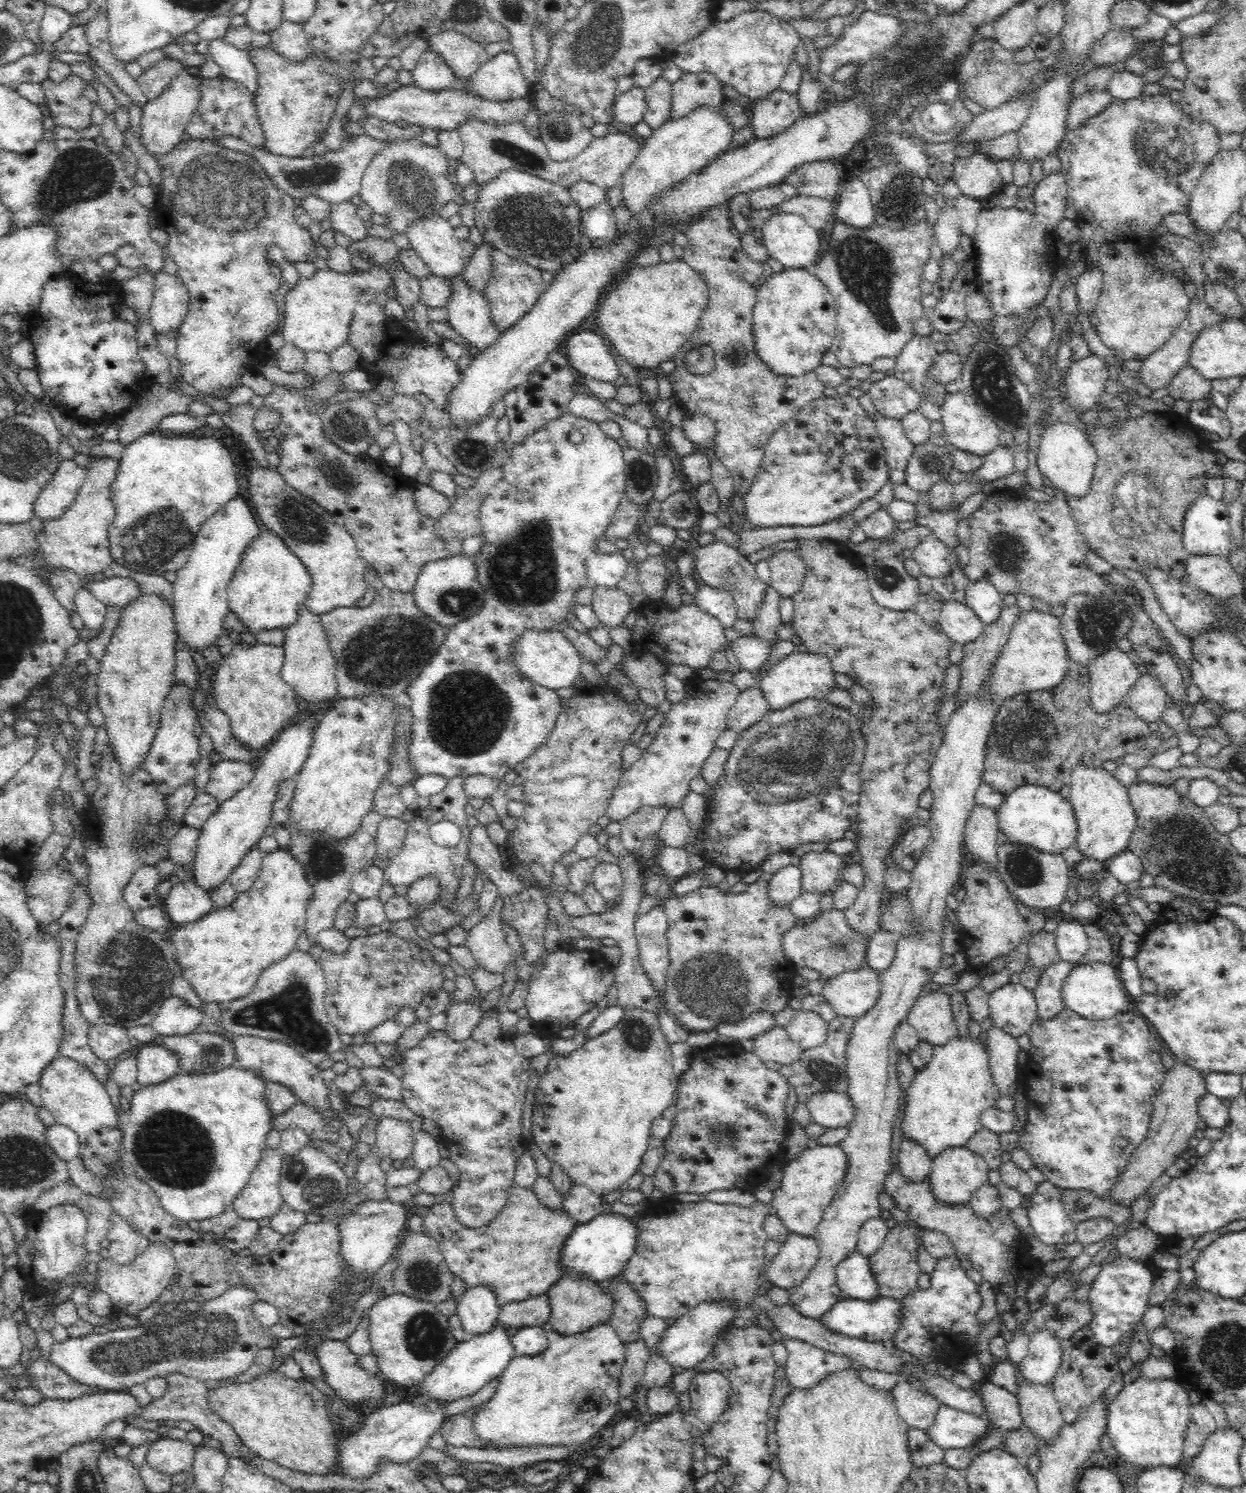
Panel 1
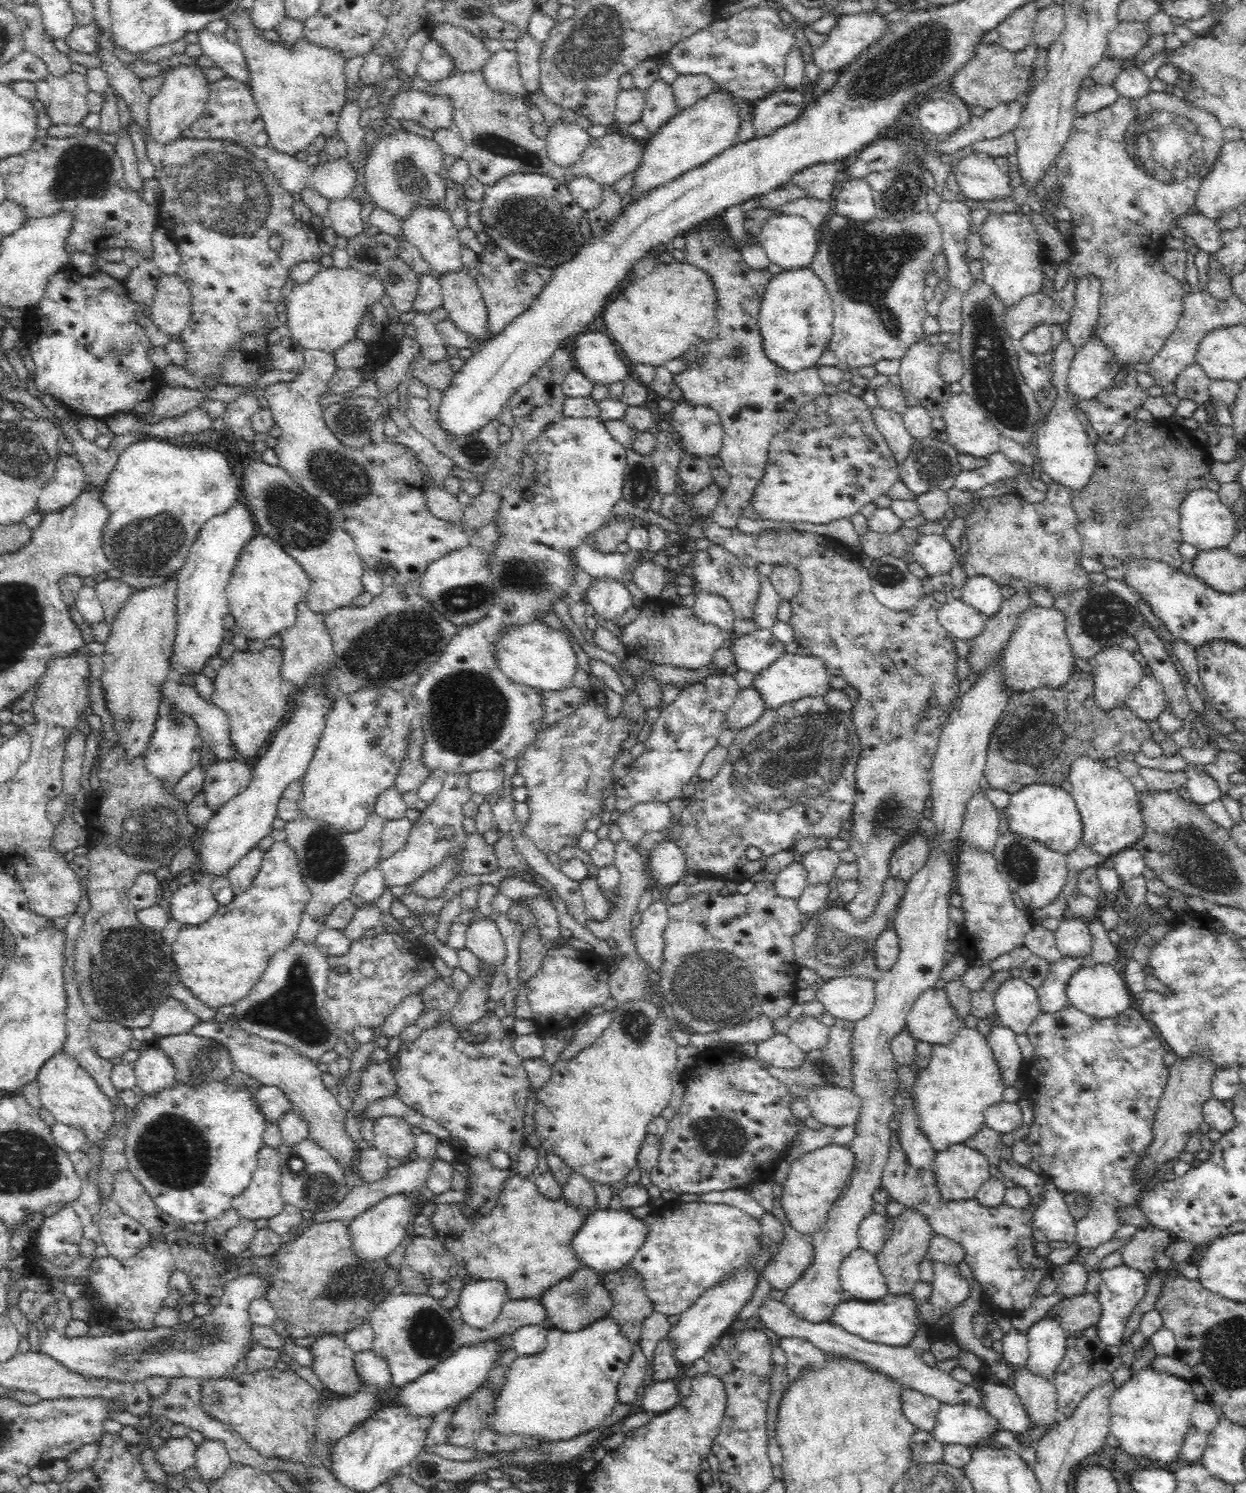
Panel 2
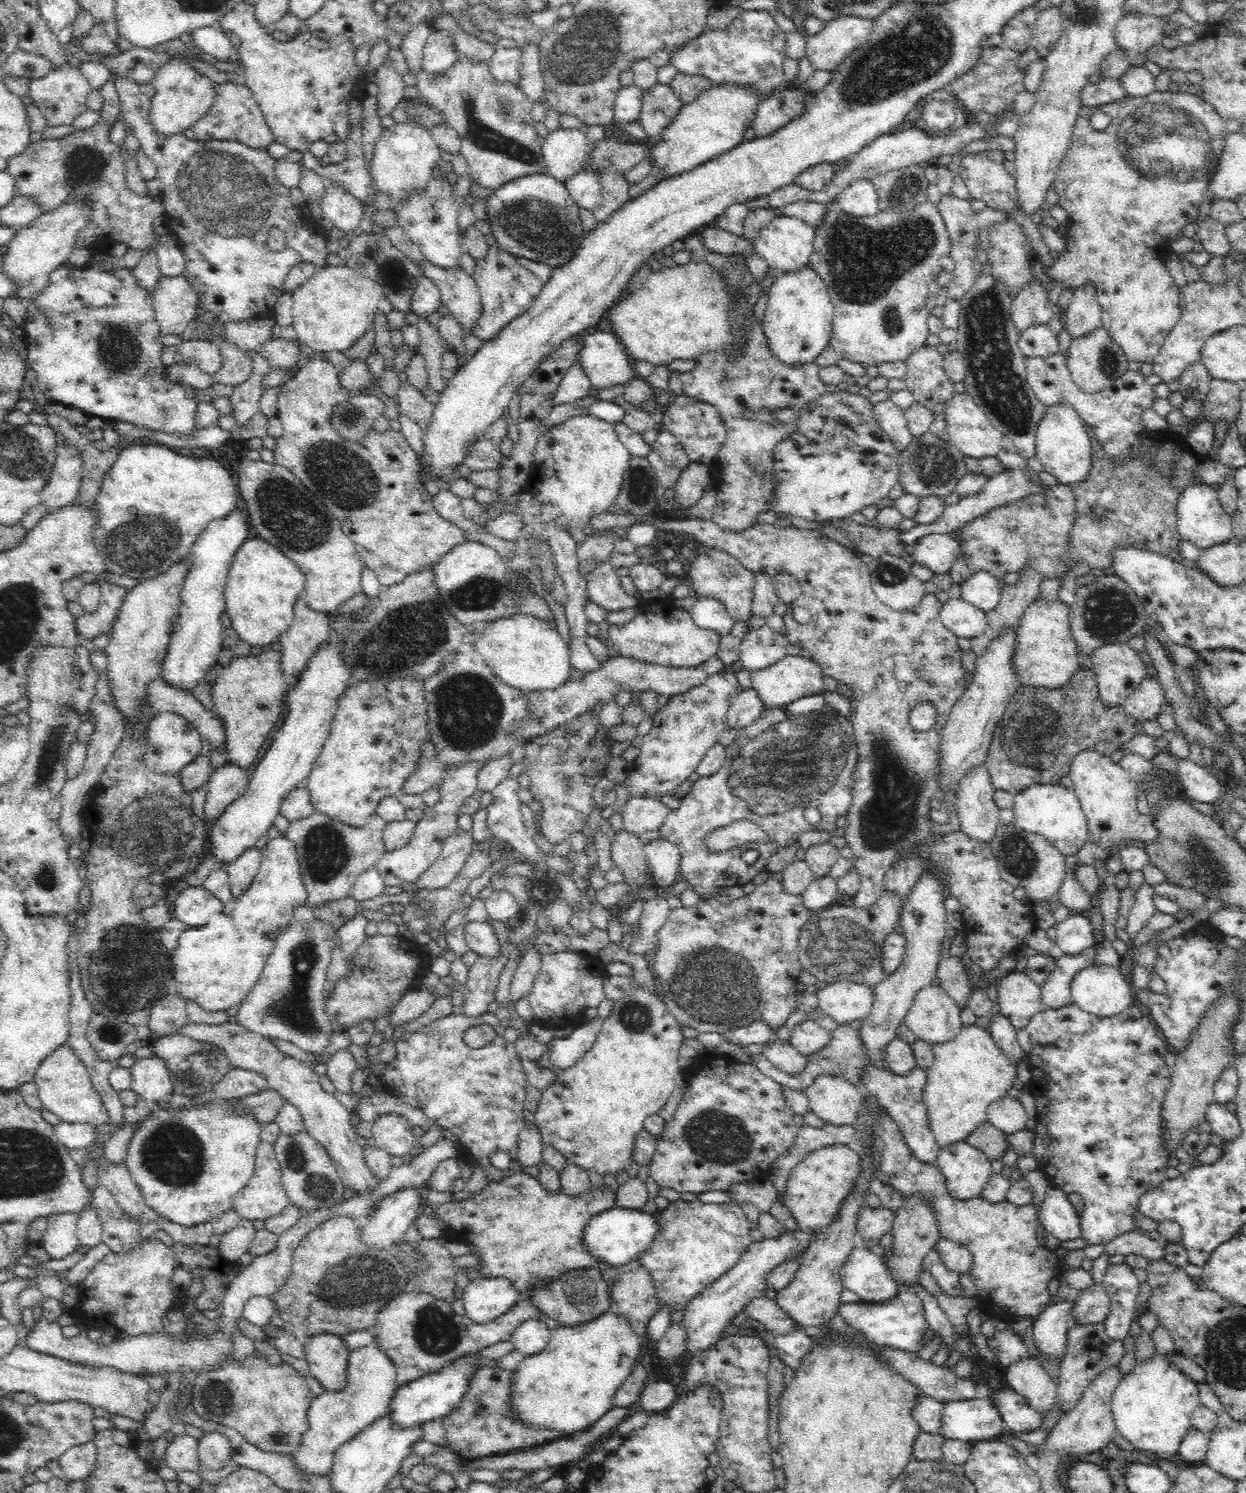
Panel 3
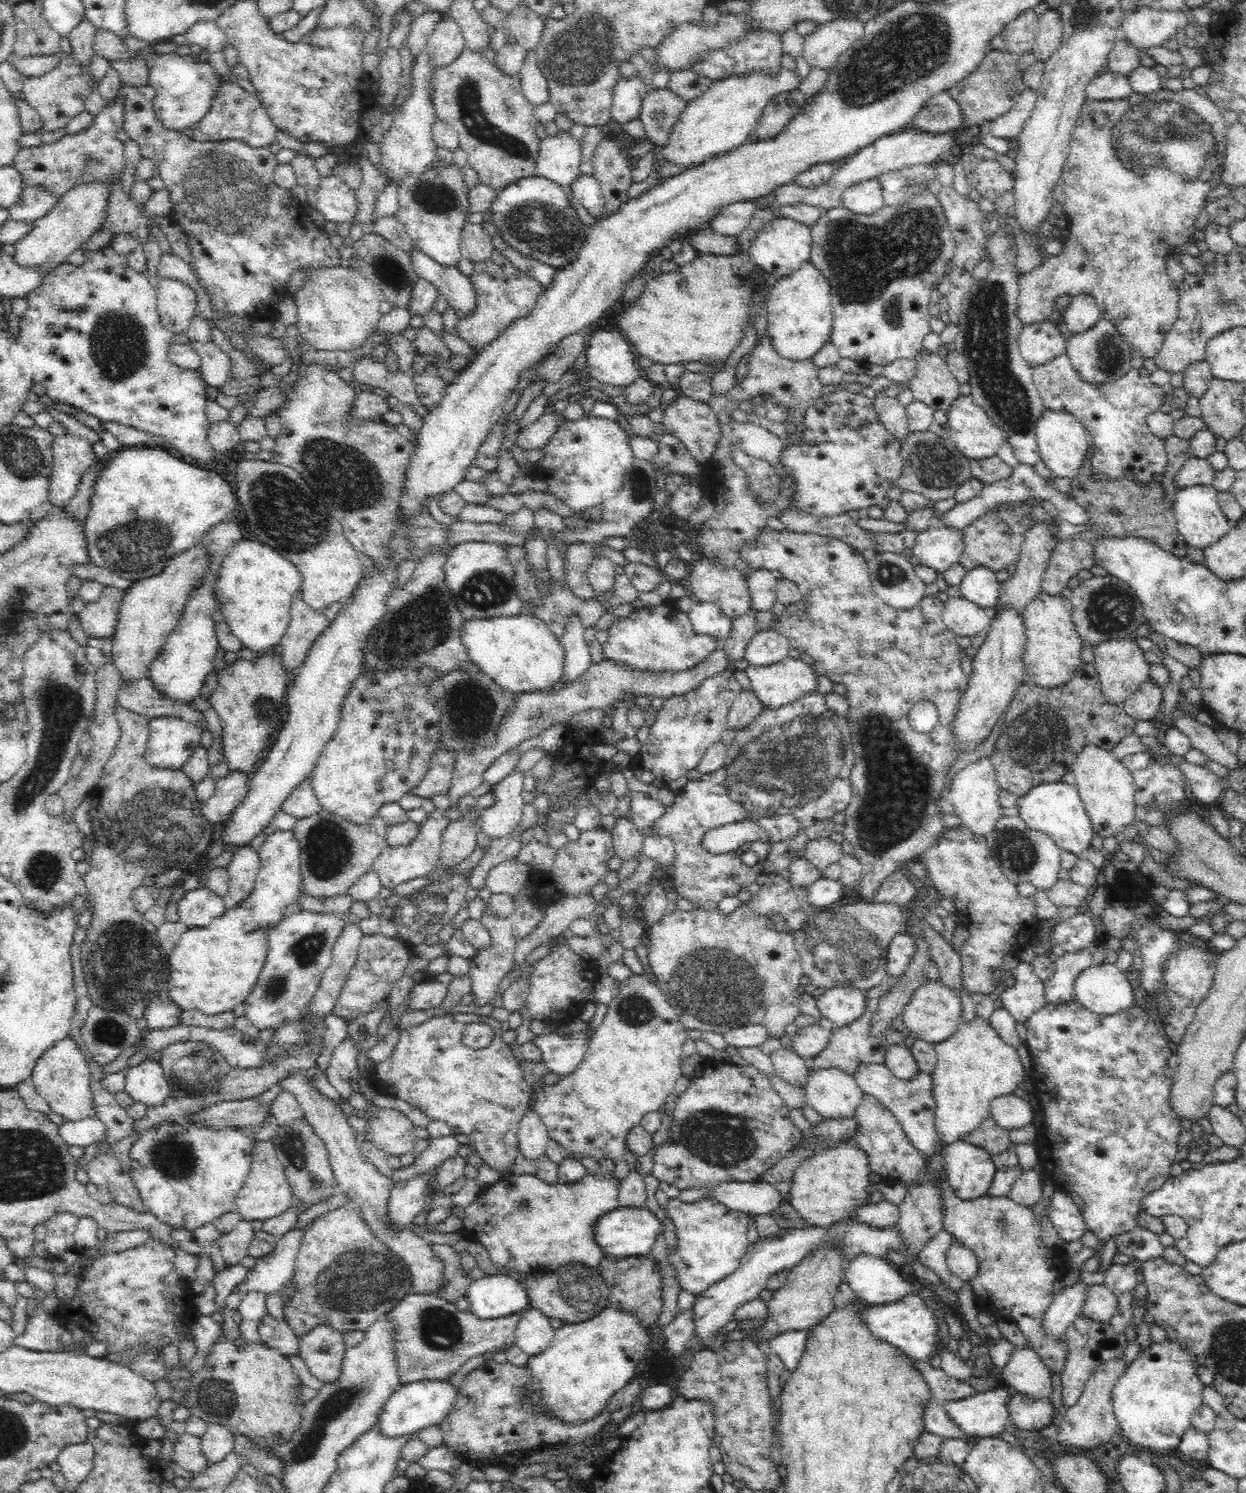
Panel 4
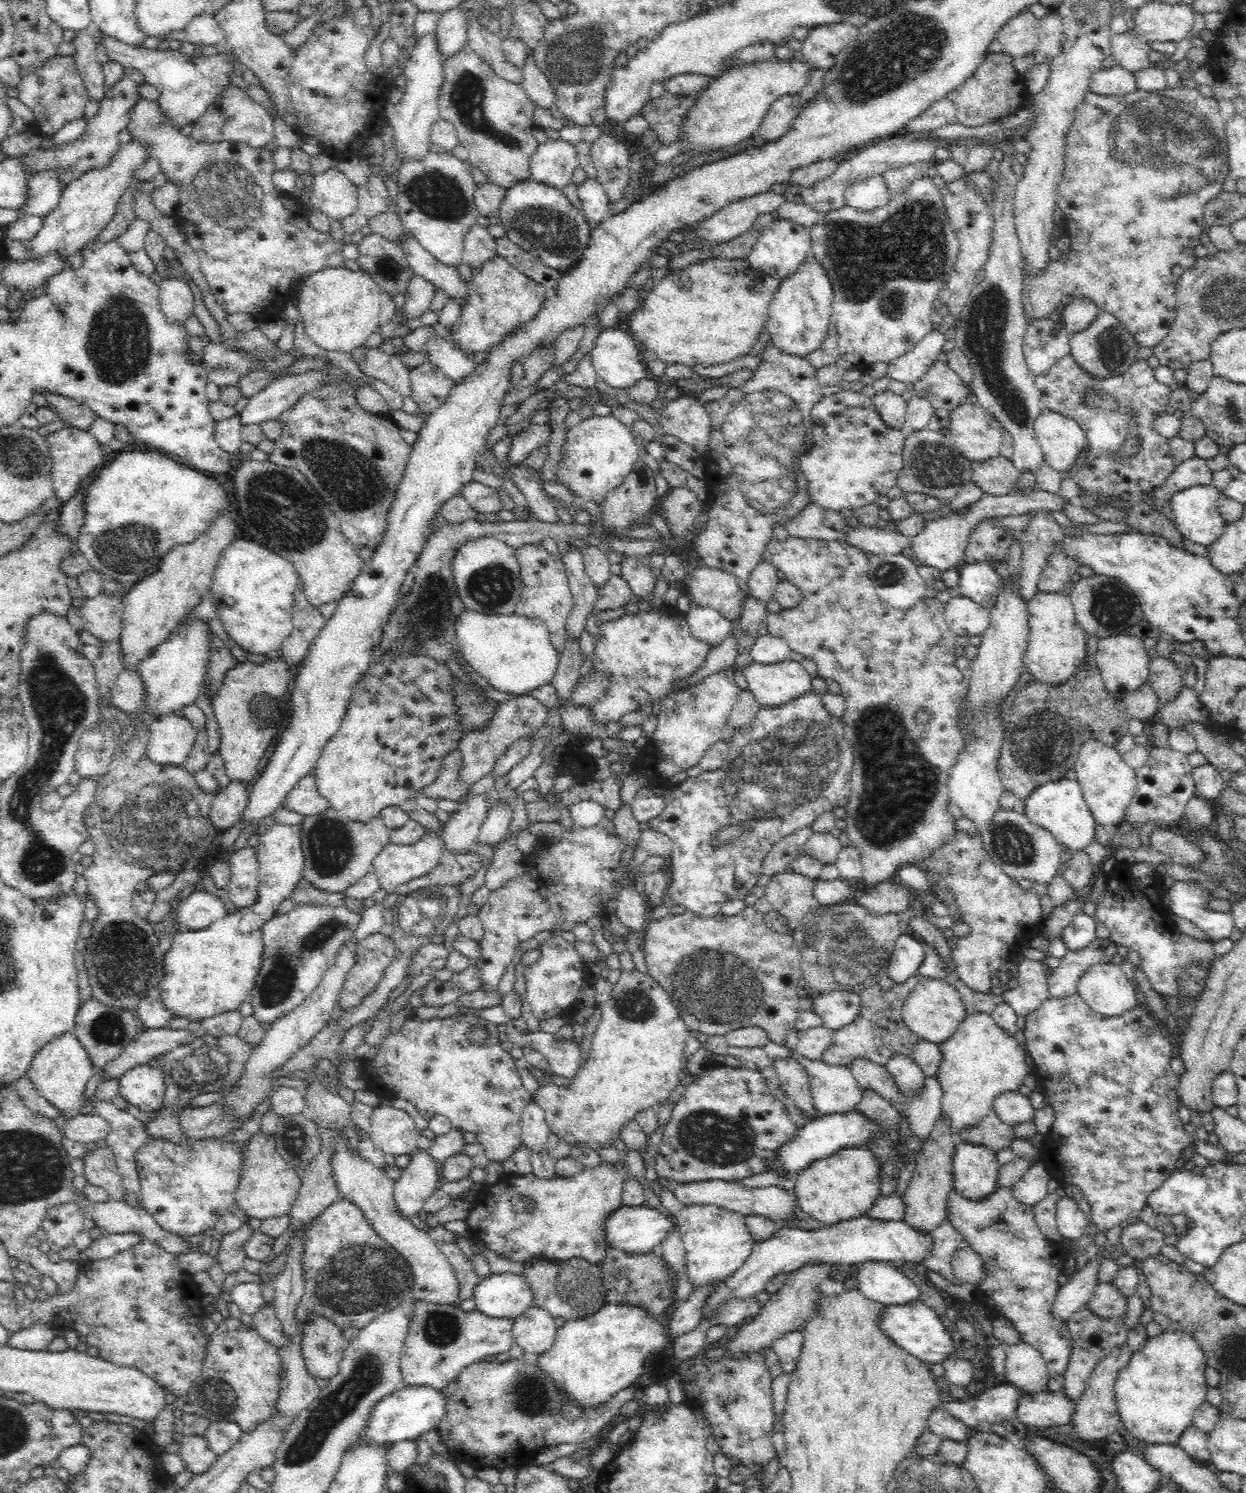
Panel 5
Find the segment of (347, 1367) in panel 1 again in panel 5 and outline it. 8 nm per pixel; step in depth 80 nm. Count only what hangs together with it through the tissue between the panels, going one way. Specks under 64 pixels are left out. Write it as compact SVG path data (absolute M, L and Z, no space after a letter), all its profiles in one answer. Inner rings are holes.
M310 1314L302 1332L302 1347L307 1370L313 1378L330 1380L338 1375L348 1341L330 1318L322 1314Z

